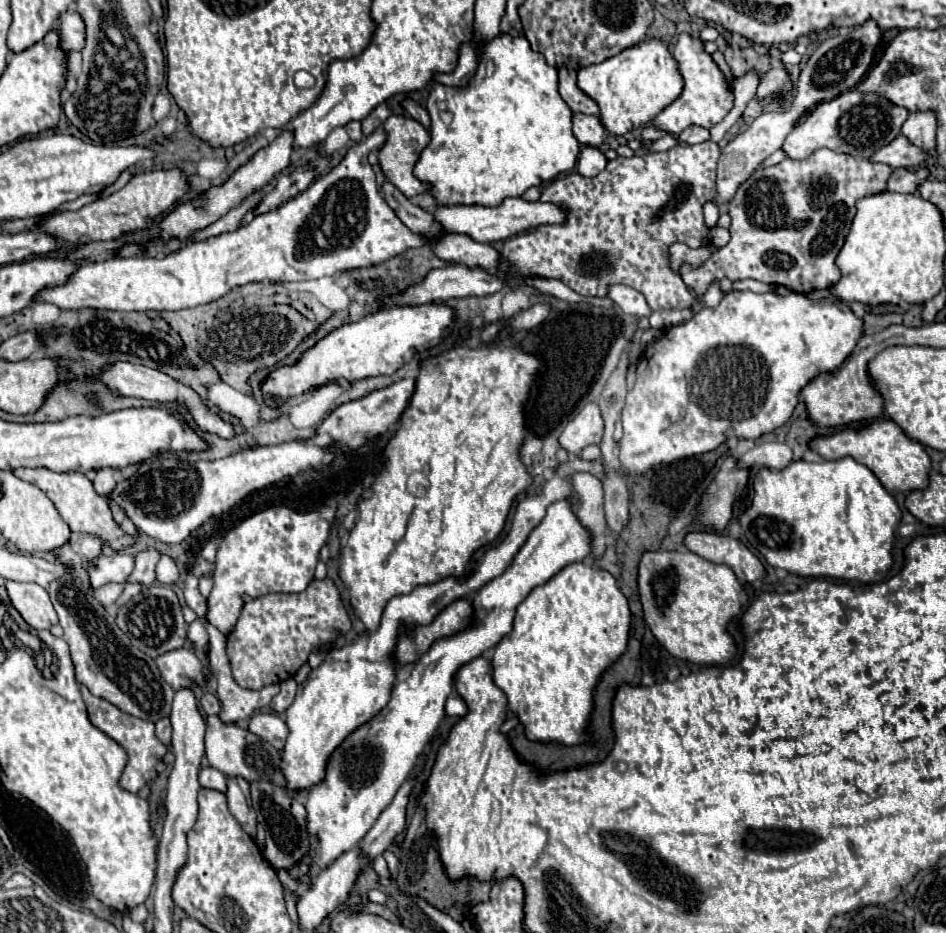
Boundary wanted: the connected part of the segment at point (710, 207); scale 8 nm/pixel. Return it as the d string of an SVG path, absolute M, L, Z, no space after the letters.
M708 201L706 205L704 205L704 219L706 219L706 225L708 227L714 227L716 225L716 221L718 221L718 205L714 203L714 201Z

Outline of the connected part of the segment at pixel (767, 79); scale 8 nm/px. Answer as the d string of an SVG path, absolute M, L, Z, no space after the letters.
M784 68L772 69L761 75L756 97L763 101L768 96L779 96L778 93L790 94L793 84L789 72Z

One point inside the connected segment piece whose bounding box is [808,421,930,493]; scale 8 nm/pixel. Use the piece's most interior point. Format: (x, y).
(901, 465)

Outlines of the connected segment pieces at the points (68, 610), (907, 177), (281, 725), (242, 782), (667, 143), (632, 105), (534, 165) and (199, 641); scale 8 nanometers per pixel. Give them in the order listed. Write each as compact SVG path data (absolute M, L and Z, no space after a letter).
M56 579L48 585L46 591L64 629L62 639L70 647L78 683L86 685L92 695L110 701L128 715L148 719L152 723L168 717L172 709L174 689L162 679L156 663L138 647L134 647L130 639L118 629L114 621L116 611L110 609L110 615L106 615L106 609L94 601L88 589L76 579Z
M920 165L920 167L902 167L902 169L894 169L894 173L888 179L888 187L886 191L896 191L896 193L918 193L920 183L924 183L928 179L930 171L928 167Z
M258 713L258 715L254 715L250 719L248 729L254 735L268 741L276 749L282 749L284 743L286 743L286 737L288 737L288 727L286 727L284 719L278 717L276 713Z
M228 779L228 809L230 813L238 819L242 829L248 835L256 835L256 811L252 811L252 801L250 801L250 791L248 791L248 781L246 779Z
M666 135L666 137L658 139L658 141L654 141L654 143L650 145L650 151L668 151L668 149L672 149L672 147L676 147L676 145L678 145L678 139L672 137L672 135Z
M644 41L598 65L578 71L578 87L600 107L598 119L610 135L626 135L630 127L642 129L682 91L682 77L662 41Z
M508 33L496 35L496 39L490 39L488 43L480 43L480 67L476 69L476 75L470 79L470 85L464 87L448 87L442 83L432 83L430 95L426 101L426 109L430 113L432 125L430 125L430 143L426 149L420 153L416 165L414 165L414 175L428 185L428 193L434 197L438 205L444 207L454 207L454 205L484 205L484 207L496 207L500 205L506 197L522 197L522 193L534 185L544 185L552 181L556 175L572 171L580 153L580 143L576 141L572 133L572 111L570 107L562 101L558 93L558 71L550 67L544 59L544 55L534 53L530 49L530 43L526 37L512 37Z
M206 617L204 619L196 619L194 623L188 625L188 639L192 641L192 647L196 649L196 653L202 653L208 647L208 631L206 631Z

